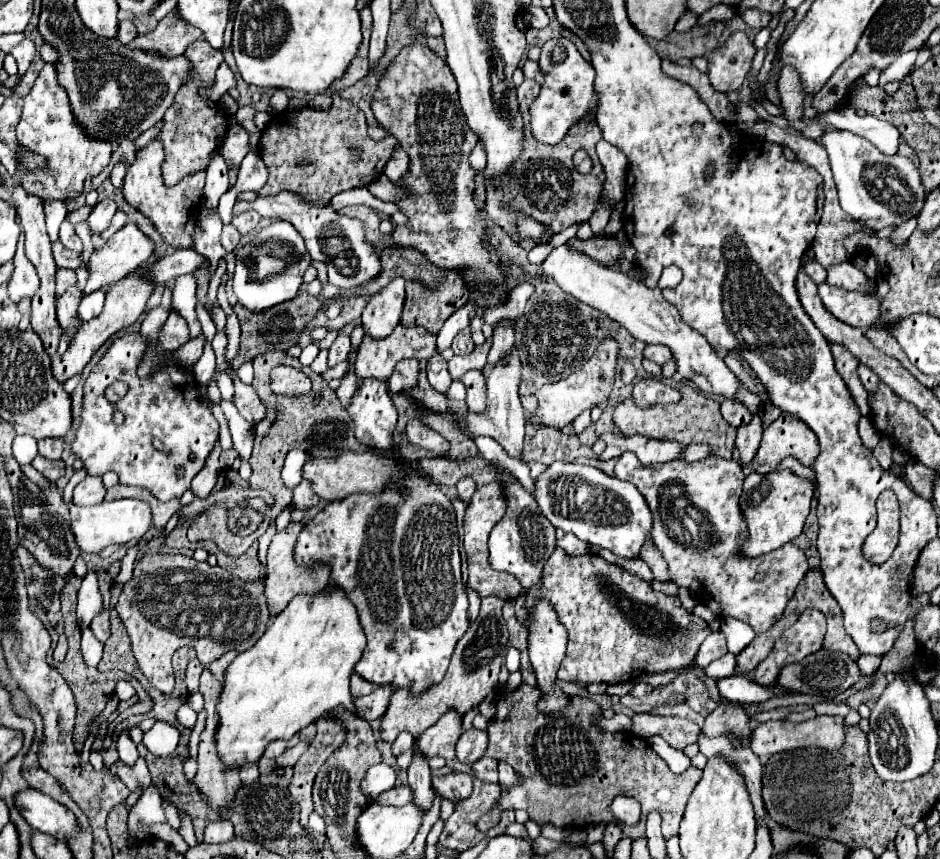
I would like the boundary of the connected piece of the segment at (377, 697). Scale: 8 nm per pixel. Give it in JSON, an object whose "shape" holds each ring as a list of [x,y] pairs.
{"shape":[[[384,684],[384,688],[374,686],[374,690],[370,694],[360,696],[360,698],[354,700],[354,704],[358,708],[358,716],[364,718],[364,720],[380,718],[388,708],[390,696],[392,696],[392,688],[388,688],[386,684]]]}

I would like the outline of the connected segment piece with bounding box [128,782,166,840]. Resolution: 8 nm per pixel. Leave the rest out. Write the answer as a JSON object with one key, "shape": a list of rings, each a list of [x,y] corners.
{"shape":[[[150,782],[140,796],[140,800],[132,806],[128,816],[128,830],[136,840],[146,840],[150,836],[150,826],[158,822],[166,822],[164,810],[160,806],[160,792],[154,782]]]}

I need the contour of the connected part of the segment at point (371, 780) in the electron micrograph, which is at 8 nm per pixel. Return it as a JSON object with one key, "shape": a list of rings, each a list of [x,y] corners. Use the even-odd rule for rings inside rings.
{"shape":[[[379,763],[368,769],[364,780],[362,780],[362,792],[376,800],[376,796],[388,788],[392,788],[396,782],[396,773],[393,765]]]}

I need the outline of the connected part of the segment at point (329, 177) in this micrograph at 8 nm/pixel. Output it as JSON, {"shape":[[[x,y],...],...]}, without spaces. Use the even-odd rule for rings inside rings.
{"shape":[[[334,96],[330,110],[284,110],[276,114],[262,132],[258,152],[270,172],[260,196],[290,190],[308,200],[328,202],[334,194],[350,188],[368,186],[374,182],[396,148],[396,138],[388,134],[382,140],[372,140],[366,134],[364,112],[348,100]]]}

